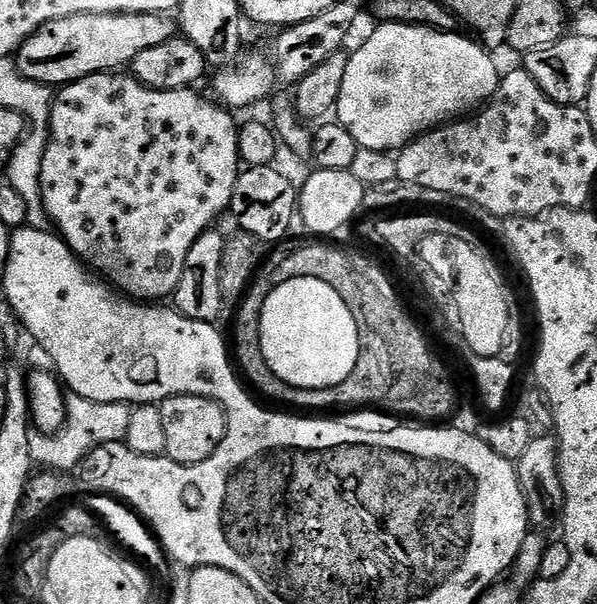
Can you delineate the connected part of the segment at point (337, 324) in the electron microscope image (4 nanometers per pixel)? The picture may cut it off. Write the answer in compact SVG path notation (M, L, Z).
M298 276L286 282L276 283L266 293L261 313L261 347L265 363L269 365L271 372L275 372L275 376L279 376L284 382L300 390L322 390L343 384L343 380L347 380L347 376L351 376L351 372L355 372L355 364L359 360L359 328L355 324L355 316L351 316L351 308L347 308L347 304L343 304L343 296L339 296L339 292L335 292L331 282L324 282L322 278L316 276Z

